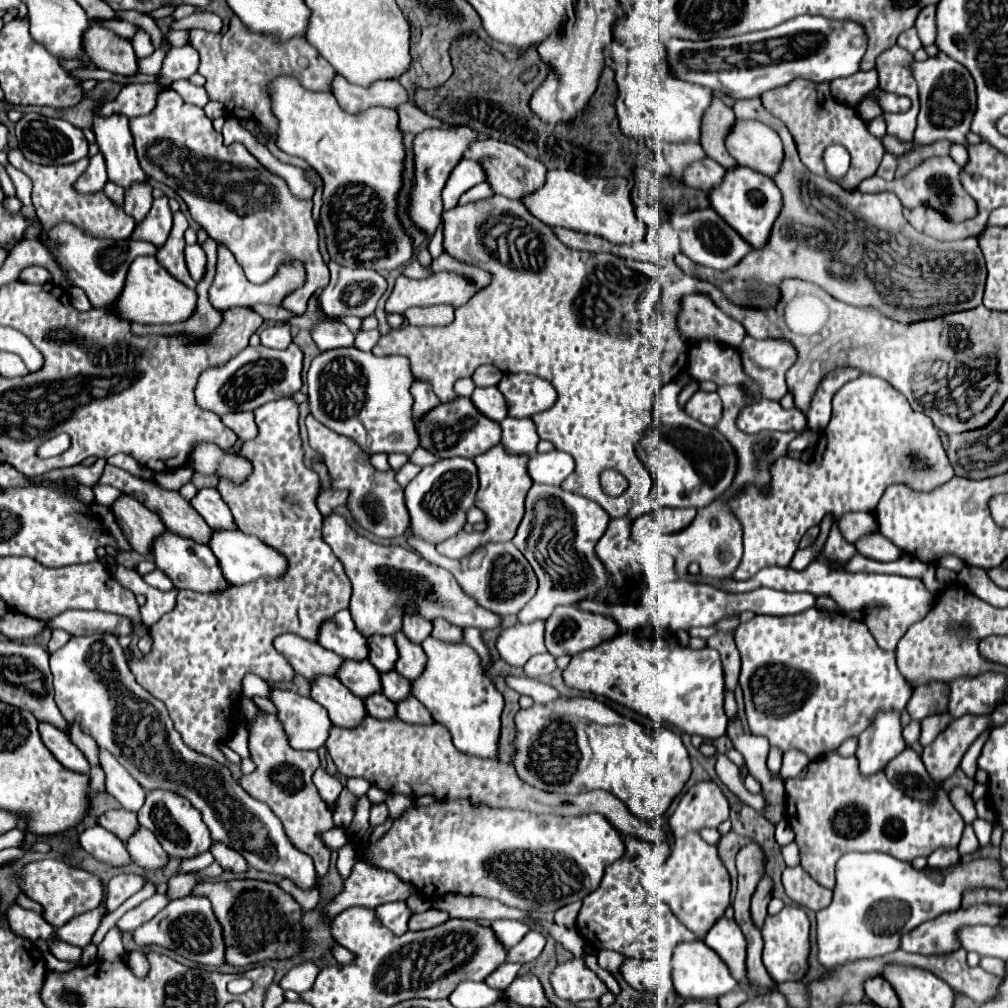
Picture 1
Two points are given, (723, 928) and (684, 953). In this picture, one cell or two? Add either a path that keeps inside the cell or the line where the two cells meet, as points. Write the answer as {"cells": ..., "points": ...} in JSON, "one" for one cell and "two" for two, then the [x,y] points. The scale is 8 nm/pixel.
{"cells":"two","points":[[703,940],[727,964],[731,974],[739,981],[739,988]]}

